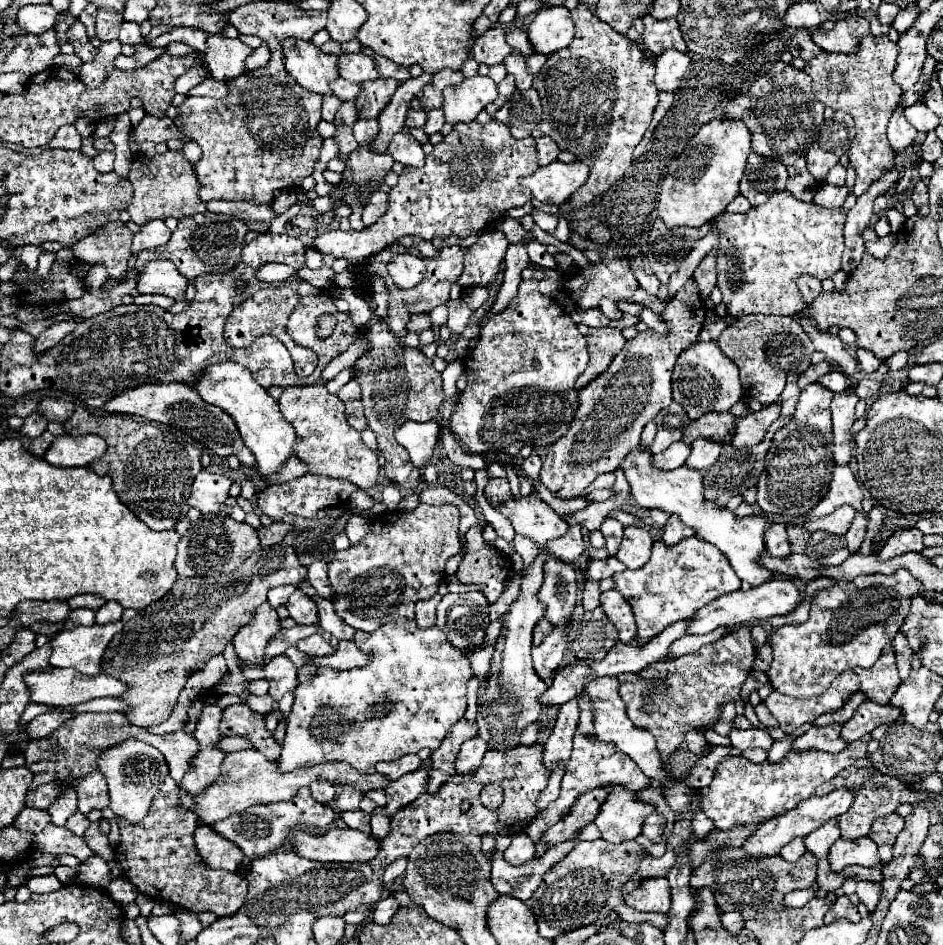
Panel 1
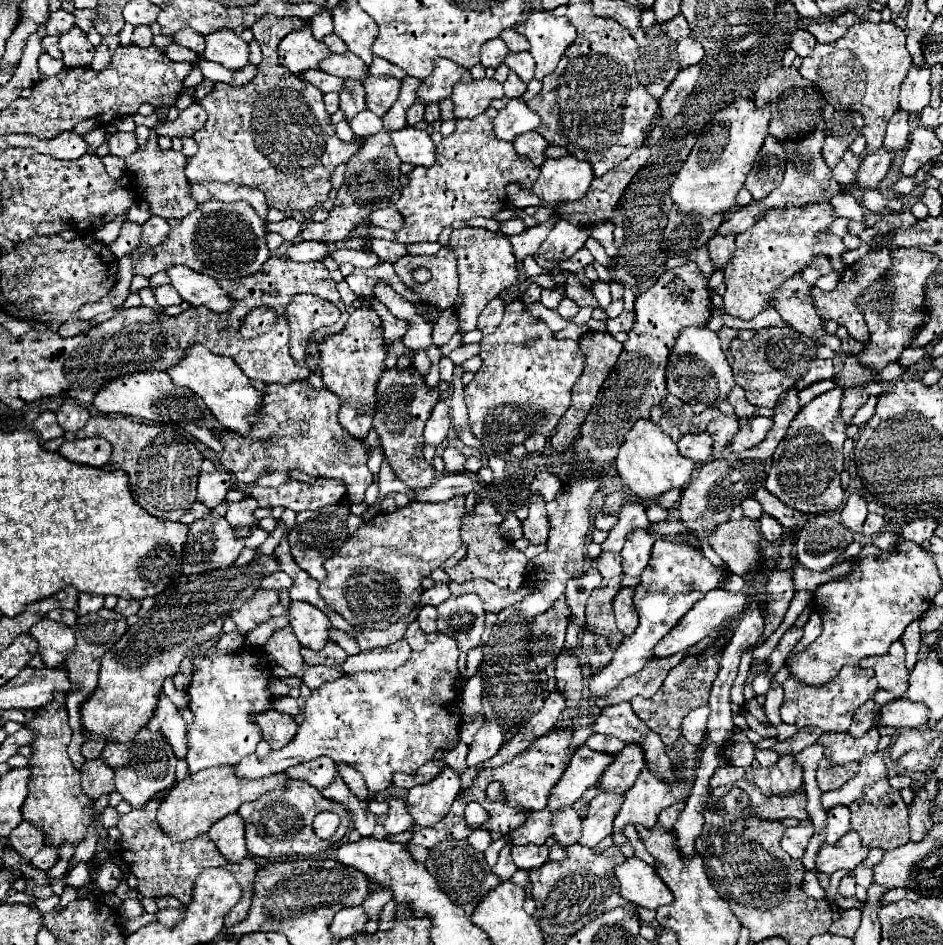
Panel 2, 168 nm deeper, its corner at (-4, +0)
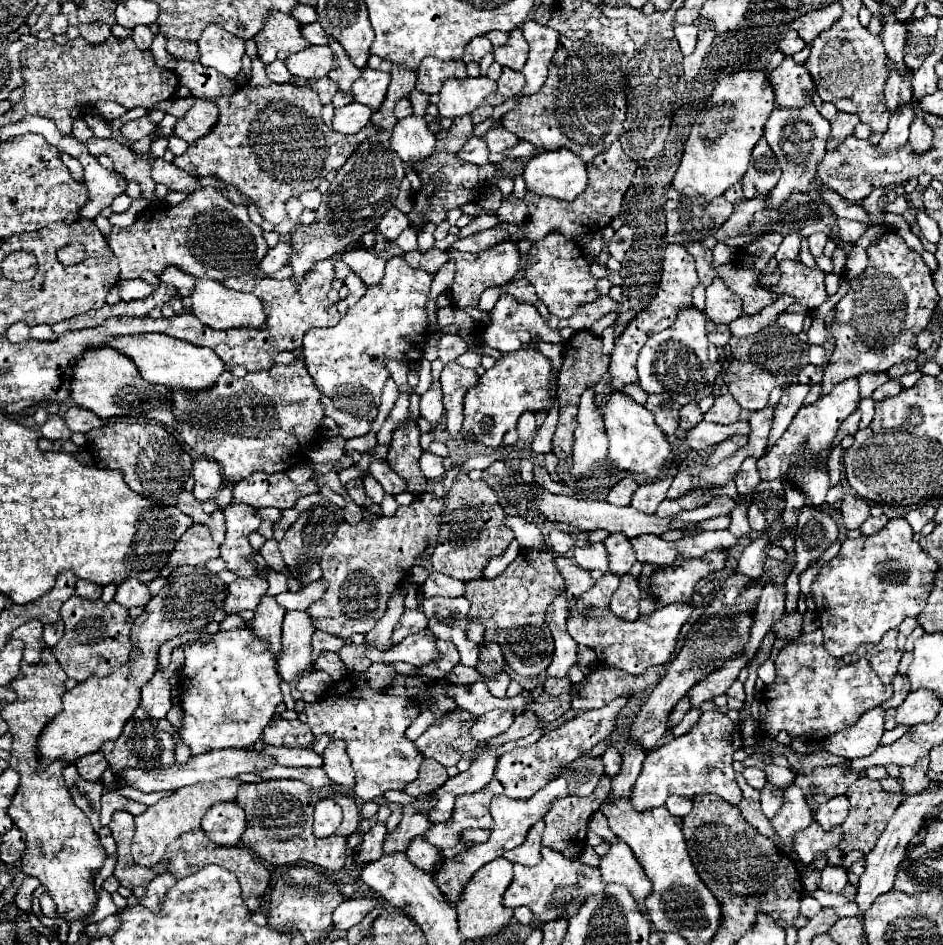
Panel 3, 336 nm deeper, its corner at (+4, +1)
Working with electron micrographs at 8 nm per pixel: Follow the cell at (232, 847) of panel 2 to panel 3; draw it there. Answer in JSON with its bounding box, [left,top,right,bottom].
[202,801,244,847]

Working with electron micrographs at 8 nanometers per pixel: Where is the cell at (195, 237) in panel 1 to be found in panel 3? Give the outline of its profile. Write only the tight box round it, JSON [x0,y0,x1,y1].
[108,187,268,281]

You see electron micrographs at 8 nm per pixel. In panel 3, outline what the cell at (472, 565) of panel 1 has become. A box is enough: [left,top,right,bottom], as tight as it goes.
[432,475,514,583]

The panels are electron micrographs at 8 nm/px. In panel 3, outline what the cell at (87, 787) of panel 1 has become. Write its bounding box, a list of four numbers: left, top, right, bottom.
[76,751,108,781]

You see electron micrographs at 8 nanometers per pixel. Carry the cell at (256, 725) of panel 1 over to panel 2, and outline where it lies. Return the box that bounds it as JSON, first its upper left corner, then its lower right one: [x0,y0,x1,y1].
[254,710,298,750]

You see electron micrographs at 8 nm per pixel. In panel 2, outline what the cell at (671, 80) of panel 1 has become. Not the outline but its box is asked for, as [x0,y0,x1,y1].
[678,36,704,68]

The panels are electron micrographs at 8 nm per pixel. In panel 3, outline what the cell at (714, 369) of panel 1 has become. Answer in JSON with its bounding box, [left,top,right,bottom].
[636,307,722,405]

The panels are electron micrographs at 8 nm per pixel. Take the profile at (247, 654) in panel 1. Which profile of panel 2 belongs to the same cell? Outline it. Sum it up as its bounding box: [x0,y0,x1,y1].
[232,590,278,634]

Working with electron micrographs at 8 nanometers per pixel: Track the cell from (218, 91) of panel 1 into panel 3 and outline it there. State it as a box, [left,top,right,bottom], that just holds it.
[162,97,196,117]

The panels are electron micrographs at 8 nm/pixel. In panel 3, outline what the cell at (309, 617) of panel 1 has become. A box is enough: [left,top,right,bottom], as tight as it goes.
[276,611,316,683]

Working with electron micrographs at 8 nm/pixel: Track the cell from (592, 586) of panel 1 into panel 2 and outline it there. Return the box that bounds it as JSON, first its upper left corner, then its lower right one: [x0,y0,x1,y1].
[586,576,622,648]

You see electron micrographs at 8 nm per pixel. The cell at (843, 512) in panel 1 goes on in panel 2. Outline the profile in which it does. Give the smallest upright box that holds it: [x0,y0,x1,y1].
[840,494,868,532]

